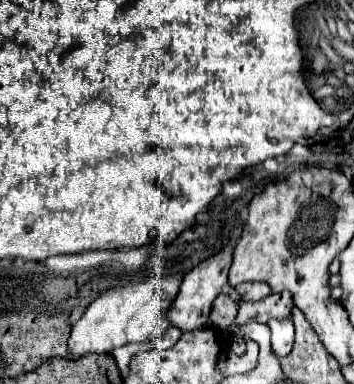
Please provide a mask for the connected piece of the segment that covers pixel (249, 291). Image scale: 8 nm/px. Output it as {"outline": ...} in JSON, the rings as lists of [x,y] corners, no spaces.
{"outline":[[[250,282],[250,284],[240,284],[236,286],[236,290],[242,294],[244,300],[250,300],[250,302],[256,302],[256,300],[262,300],[266,298],[272,290],[268,288],[268,284],[264,282]]]}

